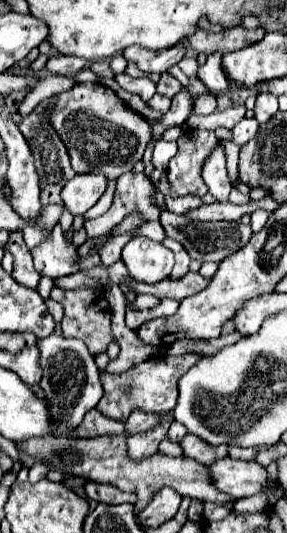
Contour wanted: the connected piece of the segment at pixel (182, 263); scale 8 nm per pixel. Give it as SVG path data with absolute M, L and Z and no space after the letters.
M166 238L164 244L166 244L166 246L174 252L174 256L176 256L176 264L174 264L174 270L172 270L169 277L172 279L182 278L182 276L188 272L188 266L190 266L190 256L188 256L188 252L180 246L180 242L176 242L176 240L172 240L172 238Z

